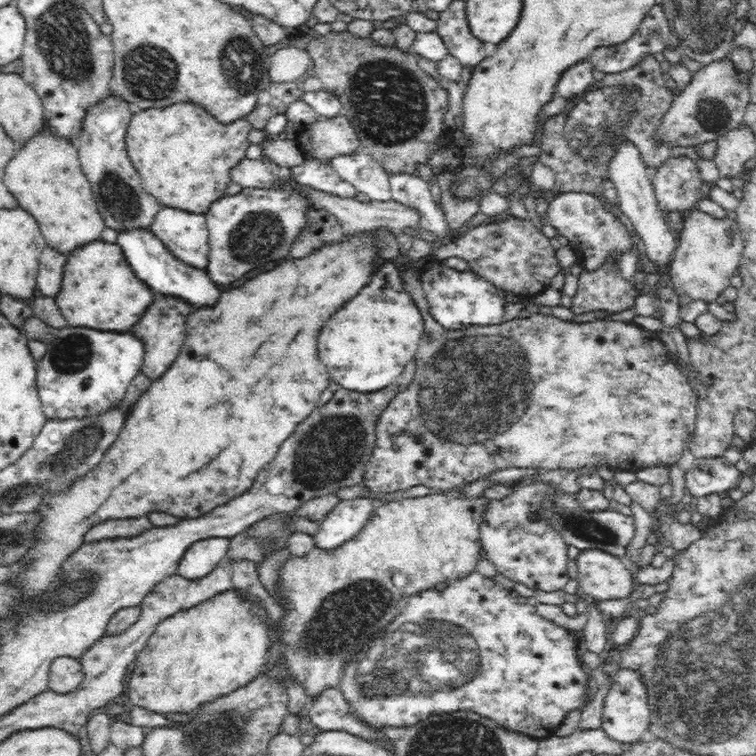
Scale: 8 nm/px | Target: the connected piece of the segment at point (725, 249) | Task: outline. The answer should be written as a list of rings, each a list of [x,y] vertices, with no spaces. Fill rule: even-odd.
[[[695,209],[684,215],[684,226],[679,244],[674,249],[670,263],[670,279],[673,290],[689,303],[694,300],[714,302],[730,284],[732,276],[738,273],[743,240],[740,227],[734,219],[718,219]]]

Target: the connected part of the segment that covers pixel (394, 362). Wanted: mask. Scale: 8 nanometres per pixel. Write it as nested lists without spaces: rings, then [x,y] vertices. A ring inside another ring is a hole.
[[[387,261],[358,296],[336,310],[318,338],[320,360],[342,388],[364,393],[381,391],[402,374],[421,342],[425,321],[421,309],[402,284],[399,270]]]

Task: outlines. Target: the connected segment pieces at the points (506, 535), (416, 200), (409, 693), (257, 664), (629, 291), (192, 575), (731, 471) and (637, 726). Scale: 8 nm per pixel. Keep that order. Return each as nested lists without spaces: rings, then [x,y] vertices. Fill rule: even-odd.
[[[521,479],[510,487],[511,491],[506,496],[491,500],[483,509],[483,521],[479,524],[481,548],[486,551],[497,572],[515,583],[546,592],[562,590],[570,580],[568,544],[544,508],[552,505],[554,498],[564,497],[566,493],[556,484],[533,479]]]
[[[389,174],[389,183],[393,200],[419,214],[418,227],[436,236],[436,240],[440,242],[454,238],[444,212],[441,206],[434,202],[426,181],[413,174]]]
[[[471,572],[466,578],[448,583],[443,590],[428,589],[414,596],[410,596],[409,604],[403,612],[394,618],[394,621],[384,628],[384,631],[371,641],[367,649],[356,658],[356,663],[349,663],[345,668],[344,679],[341,680],[338,690],[344,693],[350,711],[362,721],[370,723],[378,730],[384,730],[385,726],[412,726],[428,719],[432,715],[451,713],[456,711],[472,711],[480,716],[488,717],[499,727],[507,731],[518,732],[524,736],[531,736],[536,740],[550,737],[562,720],[568,716],[568,712],[582,708],[588,704],[586,692],[588,692],[588,676],[582,667],[582,647],[579,637],[570,628],[563,628],[562,624],[554,624],[554,620],[546,620],[546,616],[539,616],[536,608],[530,603],[517,597],[514,592],[502,587],[494,578],[482,576],[479,572]]]
[[[226,591],[165,619],[137,655],[127,680],[127,698],[134,706],[158,714],[188,713],[250,685],[262,671],[270,646],[264,619],[267,616],[258,603],[240,599],[235,591]]]
[[[616,260],[595,272],[583,268],[577,284],[576,295],[572,297],[573,307],[569,309],[574,314],[596,310],[617,313],[634,307],[638,296],[632,280],[622,278]]]
[[[207,538],[191,544],[178,563],[177,574],[188,580],[196,580],[210,574],[221,561],[226,560],[229,544],[227,538]]]
[[[710,457],[694,459],[688,472],[685,472],[685,486],[692,497],[708,496],[708,494],[719,494],[737,487],[739,484],[740,471],[736,465],[729,463],[724,457]]]
[[[617,666],[612,669],[612,686],[605,697],[601,727],[611,740],[624,742],[627,745],[636,743],[648,735],[650,720],[649,691],[645,686],[644,677],[636,670]]]

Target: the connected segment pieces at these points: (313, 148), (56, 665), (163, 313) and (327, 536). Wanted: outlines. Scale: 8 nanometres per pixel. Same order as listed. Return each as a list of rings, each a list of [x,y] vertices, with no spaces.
[[[342,114],[301,127],[296,142],[308,158],[325,163],[336,156],[353,154],[361,147],[356,130]]]
[[[62,657],[53,660],[48,671],[48,689],[63,695],[73,692],[82,684],[82,664],[78,659]]]
[[[162,293],[155,294],[154,302],[150,303],[142,318],[130,330],[145,344],[145,359],[142,362],[141,374],[150,377],[150,380],[162,376],[168,370],[168,366],[176,360],[186,338],[186,316],[192,312],[192,306],[186,304],[186,300],[182,298]]]
[[[368,497],[341,499],[341,501],[319,521],[314,536],[315,546],[333,549],[354,538],[370,520],[376,503]]]

